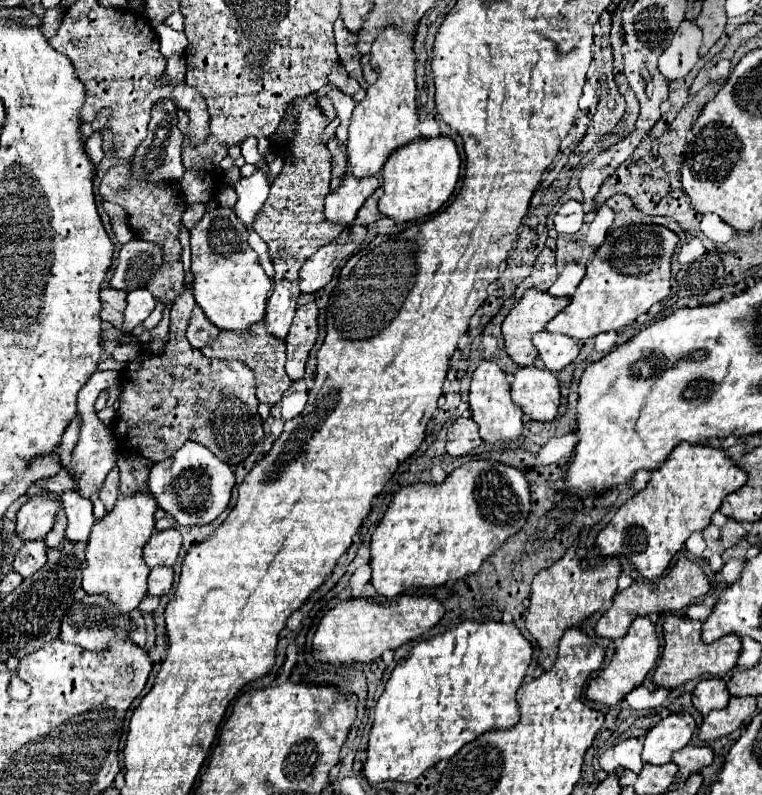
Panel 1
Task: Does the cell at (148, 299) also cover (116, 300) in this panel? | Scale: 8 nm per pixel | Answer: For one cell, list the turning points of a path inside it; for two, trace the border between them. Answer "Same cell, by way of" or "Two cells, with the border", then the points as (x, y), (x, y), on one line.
Two cells, with the border (120, 328), (123, 327), (124, 324), (124, 313), (127, 307), (127, 294)

